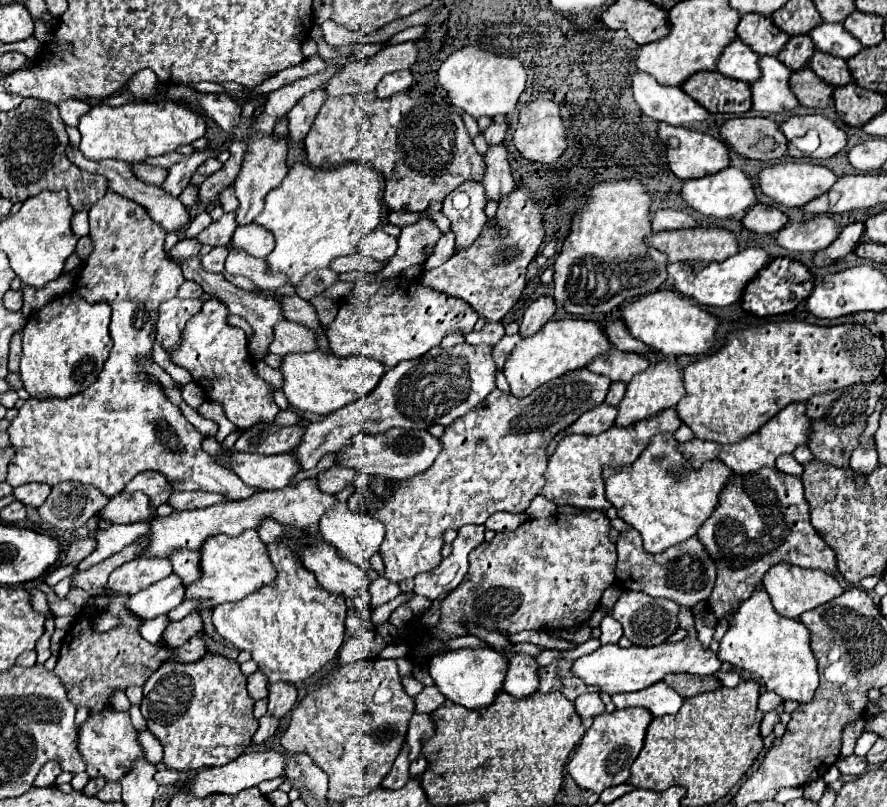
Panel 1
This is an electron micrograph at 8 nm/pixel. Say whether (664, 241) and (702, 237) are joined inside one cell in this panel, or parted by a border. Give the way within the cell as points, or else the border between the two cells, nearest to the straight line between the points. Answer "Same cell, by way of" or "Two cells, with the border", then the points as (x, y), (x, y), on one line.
Same cell, by way of (682, 243)

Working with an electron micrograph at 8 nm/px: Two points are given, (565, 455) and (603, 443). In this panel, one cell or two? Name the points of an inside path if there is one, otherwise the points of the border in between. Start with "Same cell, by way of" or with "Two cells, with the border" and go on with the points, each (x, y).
Same cell, by way of (584, 450)

